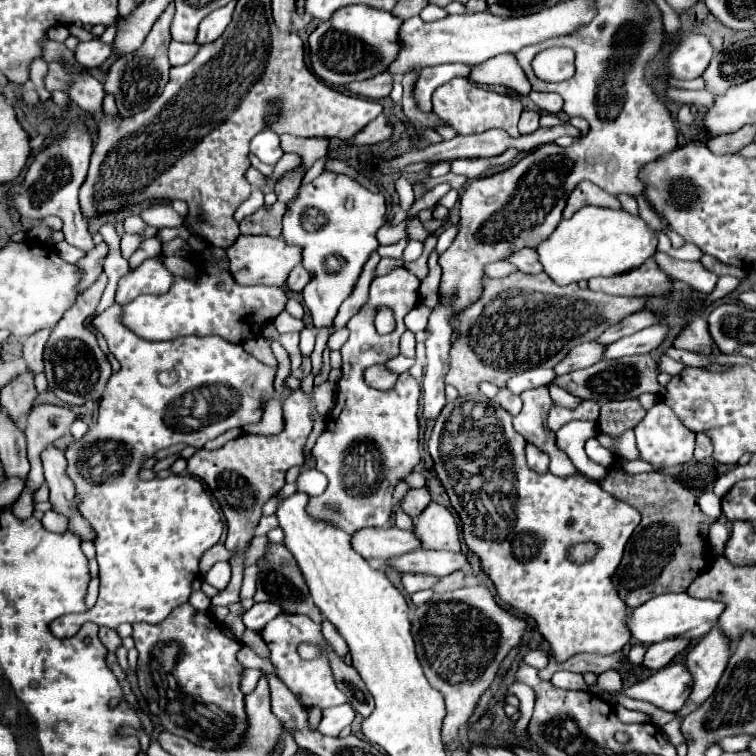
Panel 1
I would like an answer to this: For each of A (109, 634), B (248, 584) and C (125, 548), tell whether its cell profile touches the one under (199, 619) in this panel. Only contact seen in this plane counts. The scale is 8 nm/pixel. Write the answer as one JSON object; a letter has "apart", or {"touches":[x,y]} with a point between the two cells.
{"A":{"touches":[118,634]},"B":"apart","C":{"touches":[150,622]}}

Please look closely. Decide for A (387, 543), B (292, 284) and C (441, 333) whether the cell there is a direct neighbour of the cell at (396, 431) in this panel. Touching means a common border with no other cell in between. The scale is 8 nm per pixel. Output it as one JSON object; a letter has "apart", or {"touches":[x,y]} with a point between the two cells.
{"A":{"touches":[371,526]},"B":"apart","C":{"touches":[420,400]}}

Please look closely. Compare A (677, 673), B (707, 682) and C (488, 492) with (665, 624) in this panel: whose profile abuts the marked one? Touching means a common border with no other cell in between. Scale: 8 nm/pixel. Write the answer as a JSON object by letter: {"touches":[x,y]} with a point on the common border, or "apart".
{"A":"apart","B":{"touches":[706,632]},"C":{"touches":[627,627]}}

